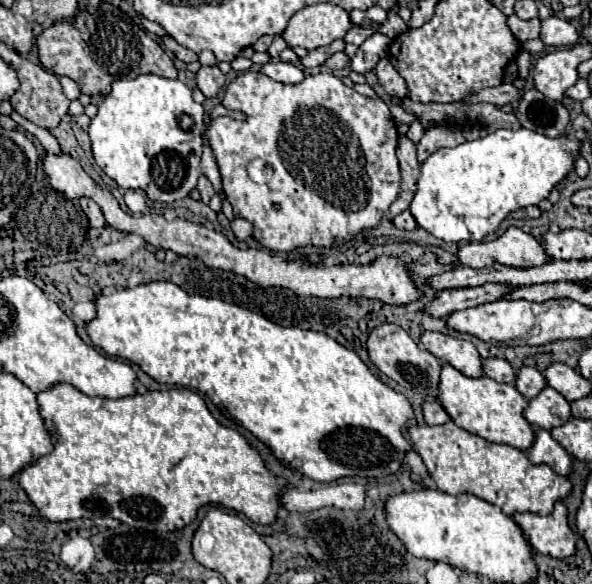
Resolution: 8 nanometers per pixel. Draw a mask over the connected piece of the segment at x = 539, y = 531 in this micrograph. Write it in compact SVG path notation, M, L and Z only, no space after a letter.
M556 502L554 512L548 516L518 512L514 520L536 552L552 558L568 558L576 552L576 536L568 526L568 510L564 512L562 502Z

